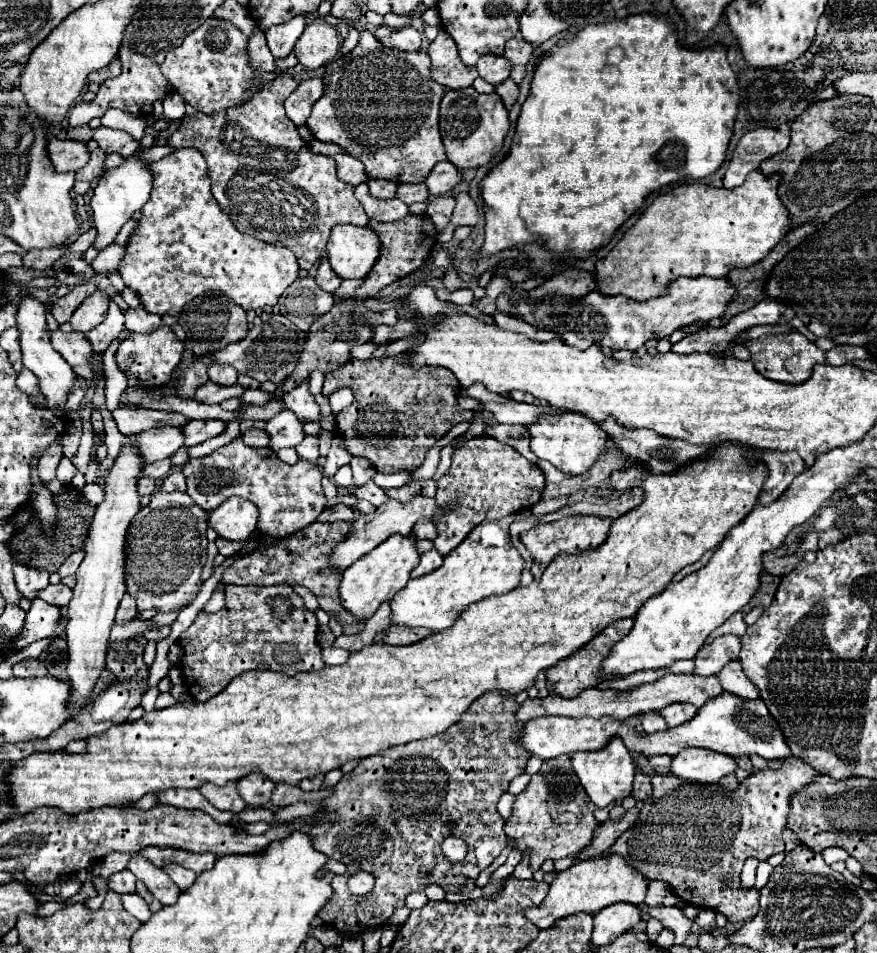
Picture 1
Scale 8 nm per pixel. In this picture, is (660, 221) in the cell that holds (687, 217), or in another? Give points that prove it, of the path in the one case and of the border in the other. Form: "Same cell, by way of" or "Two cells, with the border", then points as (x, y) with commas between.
Same cell, by way of (674, 222)

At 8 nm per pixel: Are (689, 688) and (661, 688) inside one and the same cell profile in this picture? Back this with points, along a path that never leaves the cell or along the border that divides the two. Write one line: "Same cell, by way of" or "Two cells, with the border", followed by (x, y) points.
Same cell, by way of (680, 690)

